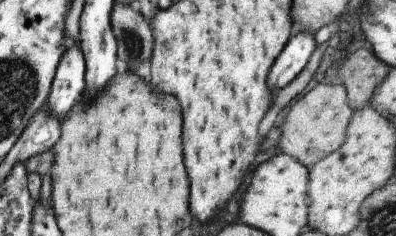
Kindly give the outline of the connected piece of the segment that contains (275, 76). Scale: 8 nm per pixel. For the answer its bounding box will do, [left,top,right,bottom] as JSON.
[269,32,315,92]

